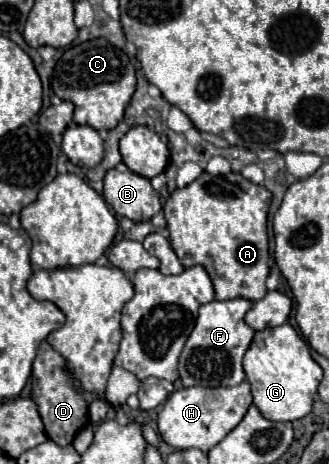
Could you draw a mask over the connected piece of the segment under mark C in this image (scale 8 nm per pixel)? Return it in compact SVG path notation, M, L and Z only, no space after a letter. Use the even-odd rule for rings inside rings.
M105 38L87 40L83 44L67 48L57 60L51 78L53 92L61 100L69 100L75 104L73 122L91 126L95 130L111 130L121 122L135 86L135 68L129 62L127 54Z

